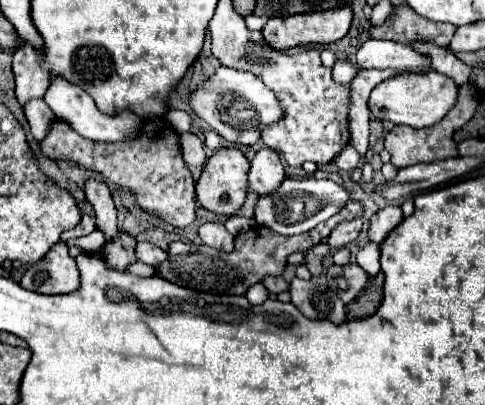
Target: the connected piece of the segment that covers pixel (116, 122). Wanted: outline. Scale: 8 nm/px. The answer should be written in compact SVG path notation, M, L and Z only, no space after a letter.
M52 77L52 79L54 79L54 81L52 81L50 89L46 91L44 101L48 103L48 107L52 109L52 113L54 113L58 119L66 121L66 123L68 123L74 131L78 131L82 137L92 139L92 141L126 141L126 139L138 135L138 131L140 131L140 127L142 127L142 121L140 121L132 111L130 111L130 113L124 111L124 113L118 113L118 115L114 115L114 117L108 117L108 115L100 113L100 109L94 105L92 97L90 97L86 91L74 87L72 83L64 81L62 77Z

